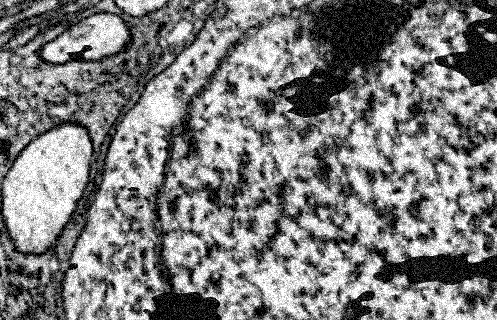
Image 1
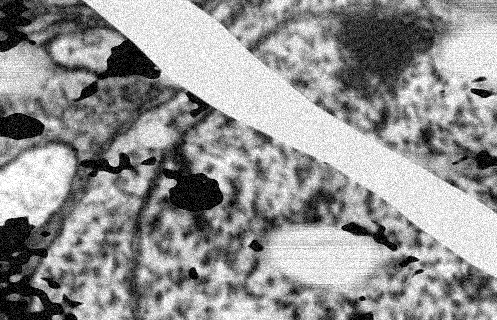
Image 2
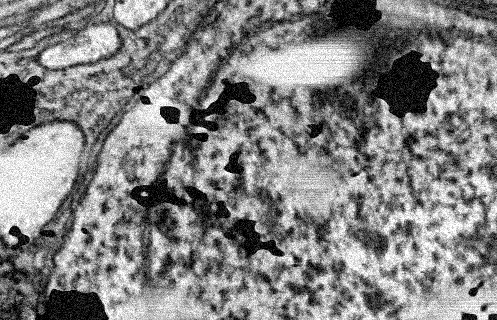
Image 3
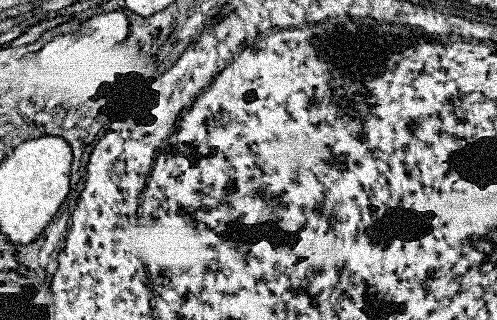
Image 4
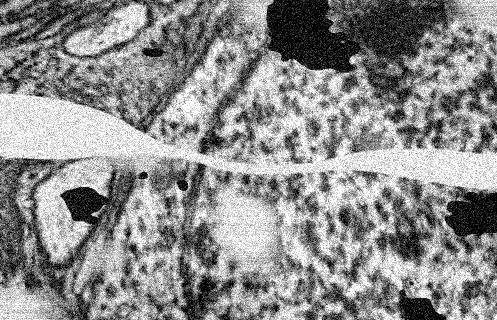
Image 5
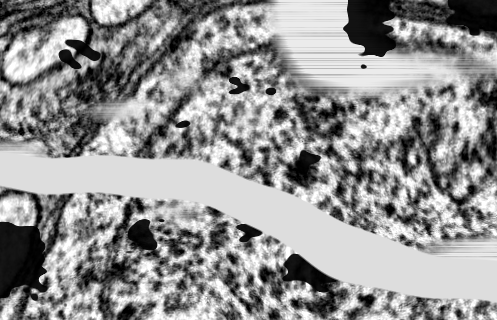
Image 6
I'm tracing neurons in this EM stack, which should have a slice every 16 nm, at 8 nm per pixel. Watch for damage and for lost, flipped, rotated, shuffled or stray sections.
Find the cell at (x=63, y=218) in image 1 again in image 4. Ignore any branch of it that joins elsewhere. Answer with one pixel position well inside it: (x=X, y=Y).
(x=26, y=192)

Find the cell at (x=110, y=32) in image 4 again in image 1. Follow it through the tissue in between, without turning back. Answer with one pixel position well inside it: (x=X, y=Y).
(x=101, y=35)

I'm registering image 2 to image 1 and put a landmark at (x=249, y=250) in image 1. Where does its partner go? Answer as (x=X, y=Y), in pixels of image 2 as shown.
(x=222, y=284)

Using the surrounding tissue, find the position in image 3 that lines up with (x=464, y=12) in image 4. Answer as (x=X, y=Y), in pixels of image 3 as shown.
(x=465, y=5)

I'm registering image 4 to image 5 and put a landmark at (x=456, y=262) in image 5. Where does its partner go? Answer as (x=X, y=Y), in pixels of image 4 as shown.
(x=422, y=249)

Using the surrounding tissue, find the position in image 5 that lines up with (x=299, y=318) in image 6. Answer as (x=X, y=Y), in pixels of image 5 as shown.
(x=383, y=261)

